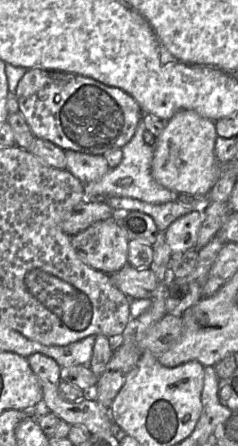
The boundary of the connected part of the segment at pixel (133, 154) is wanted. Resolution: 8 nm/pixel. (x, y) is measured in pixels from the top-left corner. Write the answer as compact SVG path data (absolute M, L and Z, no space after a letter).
M140 120L132 139L123 146L123 158L120 164L110 169L101 179L95 182L84 184L87 198L103 196L129 197L142 200L150 204L164 204L176 200L179 193L175 193L160 185L151 174L154 146L147 144L143 139L145 124Z

